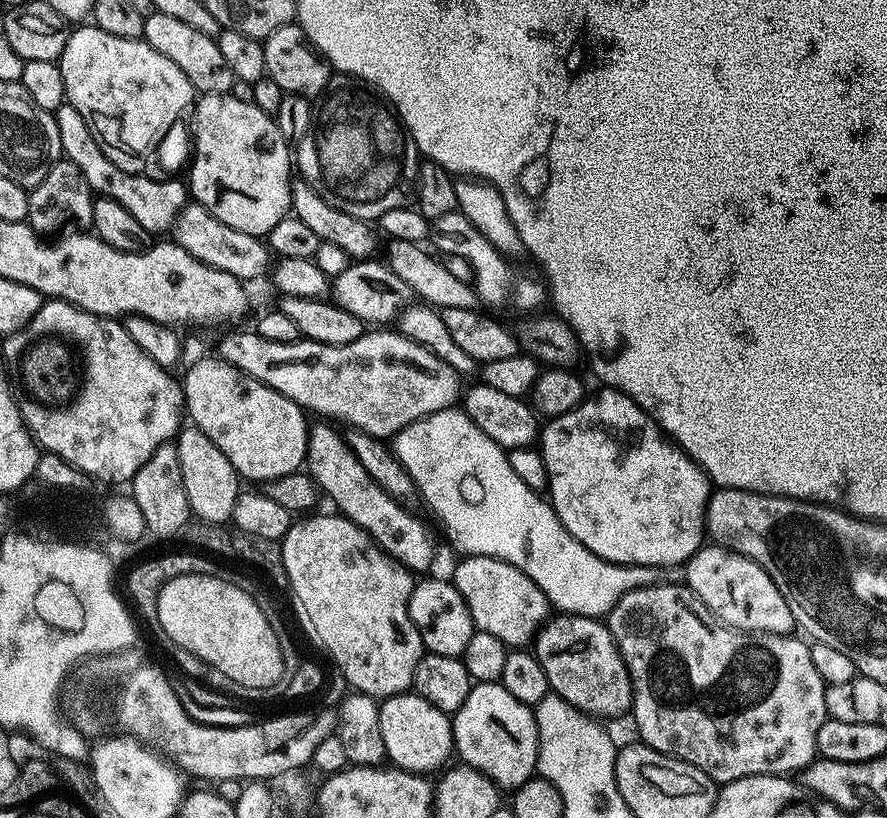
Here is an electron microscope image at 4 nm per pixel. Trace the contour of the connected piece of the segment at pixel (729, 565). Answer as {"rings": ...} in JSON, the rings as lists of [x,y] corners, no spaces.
{"rings":[[[700,547],[687,561],[686,584],[717,621],[730,628],[741,628],[743,632],[773,632],[783,636],[797,627],[790,606],[786,606],[786,598],[782,598],[778,586],[774,586],[770,574],[766,574],[758,562],[729,548],[708,547]]]}

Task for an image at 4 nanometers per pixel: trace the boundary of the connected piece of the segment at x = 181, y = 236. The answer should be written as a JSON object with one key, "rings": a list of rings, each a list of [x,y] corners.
{"rings":[[[190,202],[185,205],[175,232],[175,243],[188,251],[190,255],[212,268],[236,276],[241,282],[256,280],[268,272],[270,249],[261,237],[242,234],[242,230],[234,230],[234,226],[226,226],[226,222],[218,222],[214,214],[210,214],[198,203]]]}

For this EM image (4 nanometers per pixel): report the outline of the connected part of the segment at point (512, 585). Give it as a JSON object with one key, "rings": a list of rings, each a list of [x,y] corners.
{"rings":[[[464,556],[461,561],[450,580],[470,610],[475,631],[494,634],[494,638],[512,650],[531,645],[550,616],[550,605],[542,589],[525,572],[504,560],[492,556]]]}

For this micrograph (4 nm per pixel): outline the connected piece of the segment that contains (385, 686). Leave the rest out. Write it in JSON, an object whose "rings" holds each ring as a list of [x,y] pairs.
{"rings":[[[312,516],[300,518],[284,535],[281,556],[288,576],[287,587],[296,599],[300,624],[304,632],[340,667],[351,687],[367,696],[387,698],[398,696],[413,687],[412,679],[426,649],[410,618],[410,594],[414,587],[413,573],[393,560],[368,533],[363,532],[345,516]]]}

